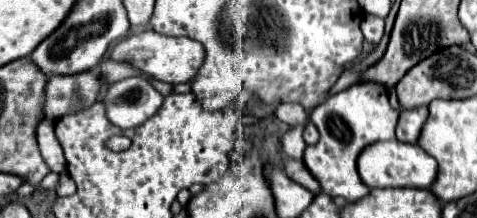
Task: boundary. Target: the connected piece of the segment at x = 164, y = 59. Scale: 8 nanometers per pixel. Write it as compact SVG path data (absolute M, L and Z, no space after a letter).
M141 31L131 37L121 39L113 47L109 57L113 61L127 61L131 67L141 71L143 77L179 85L179 83L189 83L195 77L195 73L199 71L199 67L205 59L205 49L201 43L197 43L189 37L167 37L157 31Z

